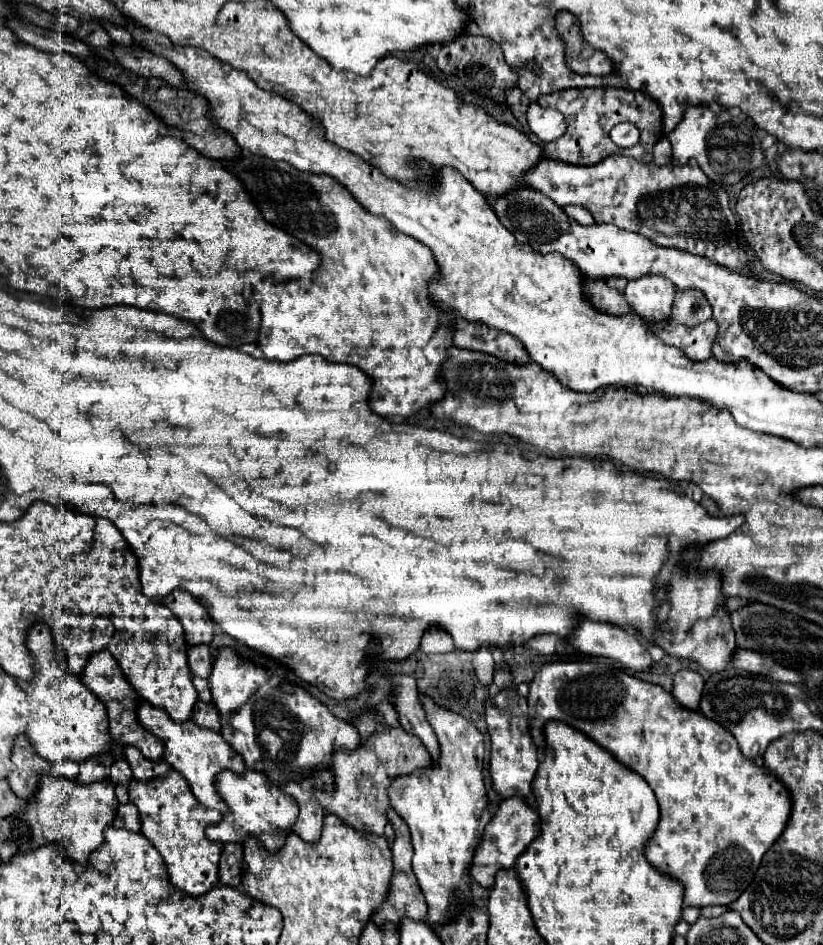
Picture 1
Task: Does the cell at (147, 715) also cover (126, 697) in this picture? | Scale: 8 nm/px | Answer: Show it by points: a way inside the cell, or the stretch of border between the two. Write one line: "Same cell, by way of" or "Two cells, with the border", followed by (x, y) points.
Two cells, with the border (141, 699), (136, 708), (138, 722), (164, 743), (162, 759)

